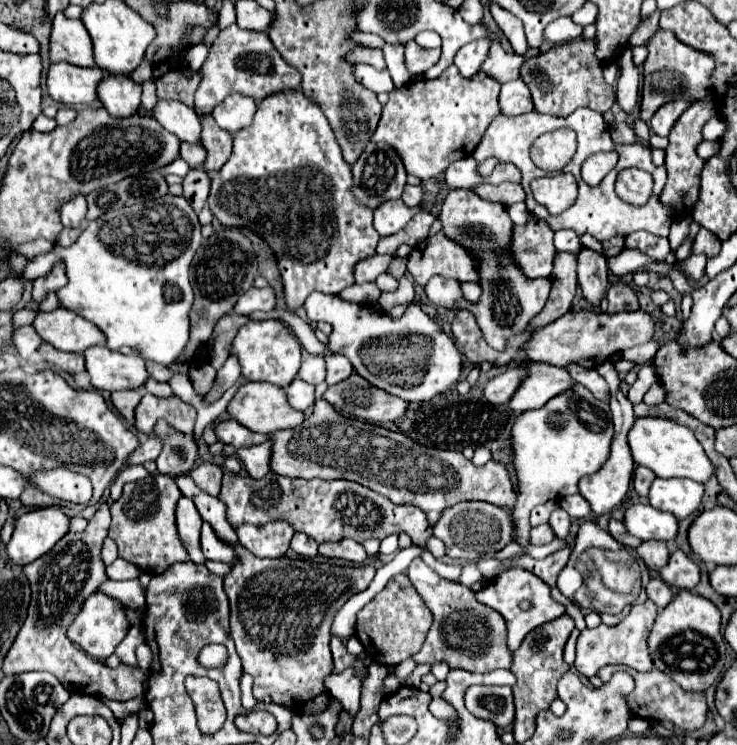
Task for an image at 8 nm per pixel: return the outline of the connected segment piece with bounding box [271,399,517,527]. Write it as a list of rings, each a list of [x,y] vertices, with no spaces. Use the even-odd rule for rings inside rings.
[[[325,399],[315,401],[313,413],[299,427],[277,431],[275,435],[271,435],[271,441],[273,441],[273,455],[271,455],[273,473],[281,473],[287,477],[299,477],[299,479],[313,479],[313,477],[325,479],[325,481],[347,479],[347,481],[361,483],[373,489],[375,493],[391,499],[397,505],[419,507],[421,511],[425,511],[429,527],[433,527],[439,521],[443,509],[453,507],[459,501],[487,501],[499,507],[509,507],[509,509],[515,507],[517,495],[515,495],[515,489],[511,485],[505,465],[489,461],[487,465],[476,466],[472,460],[463,456],[462,451],[457,451],[457,449],[443,450],[423,447],[411,441],[409,437],[405,437],[403,433],[395,433],[395,431],[383,429],[367,421],[343,417]]]

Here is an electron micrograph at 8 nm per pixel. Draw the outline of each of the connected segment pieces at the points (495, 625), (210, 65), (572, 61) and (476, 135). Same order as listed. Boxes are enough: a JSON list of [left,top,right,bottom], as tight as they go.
[[407,557,511,673],[195,25,301,117],[521,39,615,115],[371,65,501,181]]

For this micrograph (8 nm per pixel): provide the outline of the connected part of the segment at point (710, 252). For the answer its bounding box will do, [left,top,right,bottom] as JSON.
[693,229,721,257]

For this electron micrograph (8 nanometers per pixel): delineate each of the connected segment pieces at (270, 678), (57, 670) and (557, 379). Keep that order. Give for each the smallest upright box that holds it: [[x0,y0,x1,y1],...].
[[175,475,377,713],[5,503,149,701],[507,359,575,413]]

